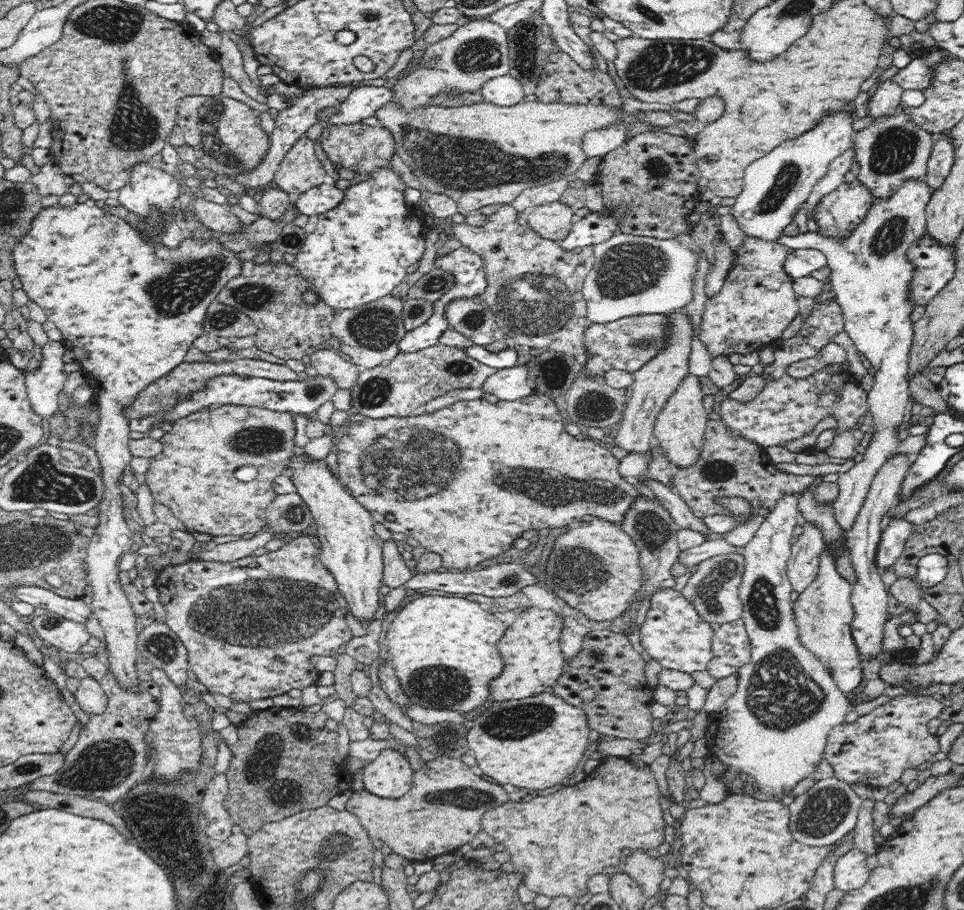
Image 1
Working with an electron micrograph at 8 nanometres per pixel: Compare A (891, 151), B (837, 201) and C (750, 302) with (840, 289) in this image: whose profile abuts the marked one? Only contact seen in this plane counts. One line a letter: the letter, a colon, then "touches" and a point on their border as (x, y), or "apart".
A: touches (898, 189)
B: touches (852, 231)
C: touches (784, 246)

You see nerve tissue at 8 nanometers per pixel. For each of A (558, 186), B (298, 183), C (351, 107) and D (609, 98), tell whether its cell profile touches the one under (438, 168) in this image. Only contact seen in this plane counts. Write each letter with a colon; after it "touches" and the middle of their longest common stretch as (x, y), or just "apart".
A: touches (539, 184)
B: apart
C: touches (380, 107)
D: touches (580, 103)

